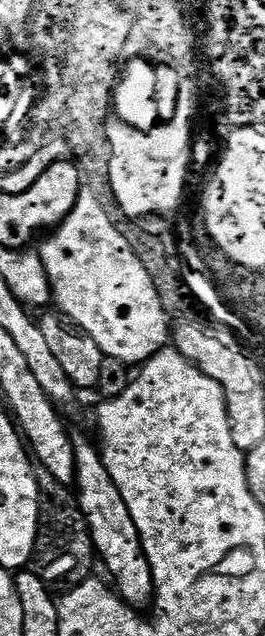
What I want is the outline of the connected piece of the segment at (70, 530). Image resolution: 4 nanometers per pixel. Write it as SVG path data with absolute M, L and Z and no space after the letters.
M38 467L36 473L37 485L41 491L41 513L32 563L40 580L48 584L54 593L64 594L94 575L95 549L91 530L74 489L59 482L59 478L54 478L46 468Z

